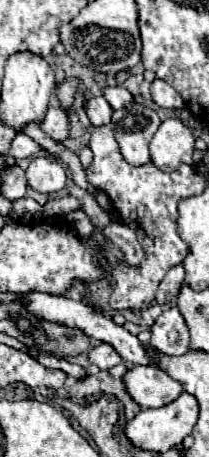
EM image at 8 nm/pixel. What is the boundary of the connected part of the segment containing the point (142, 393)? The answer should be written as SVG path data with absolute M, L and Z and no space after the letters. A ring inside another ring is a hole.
M149 364L149 366L135 366L125 374L125 386L131 398L141 408L161 408L171 404L179 398L181 392L185 392L183 384L173 380L167 372L161 368Z

